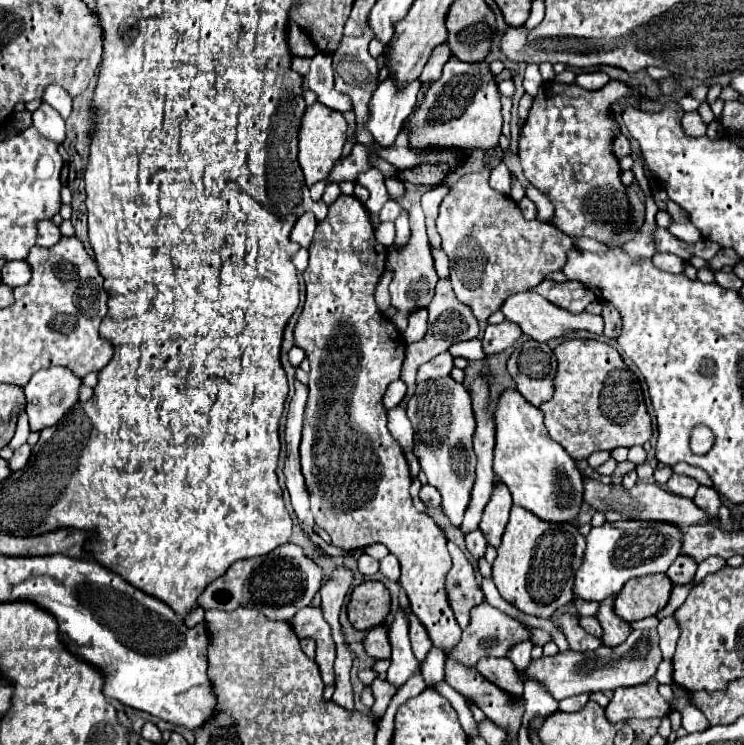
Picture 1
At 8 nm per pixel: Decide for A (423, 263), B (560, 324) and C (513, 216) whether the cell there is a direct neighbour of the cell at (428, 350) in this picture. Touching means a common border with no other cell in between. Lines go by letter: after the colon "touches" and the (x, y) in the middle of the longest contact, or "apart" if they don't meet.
A: touches (433, 293)
B: apart
C: touches (461, 300)

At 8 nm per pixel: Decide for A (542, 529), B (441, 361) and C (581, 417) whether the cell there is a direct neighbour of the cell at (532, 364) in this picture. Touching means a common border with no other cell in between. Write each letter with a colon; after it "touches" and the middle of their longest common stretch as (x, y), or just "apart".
A: apart
B: apart
C: touches (553, 378)

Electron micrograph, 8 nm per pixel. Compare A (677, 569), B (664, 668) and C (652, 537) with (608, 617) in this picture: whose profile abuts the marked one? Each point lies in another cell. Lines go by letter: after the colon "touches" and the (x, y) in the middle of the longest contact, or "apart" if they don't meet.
A: apart
B: apart
C: touches (606, 596)

